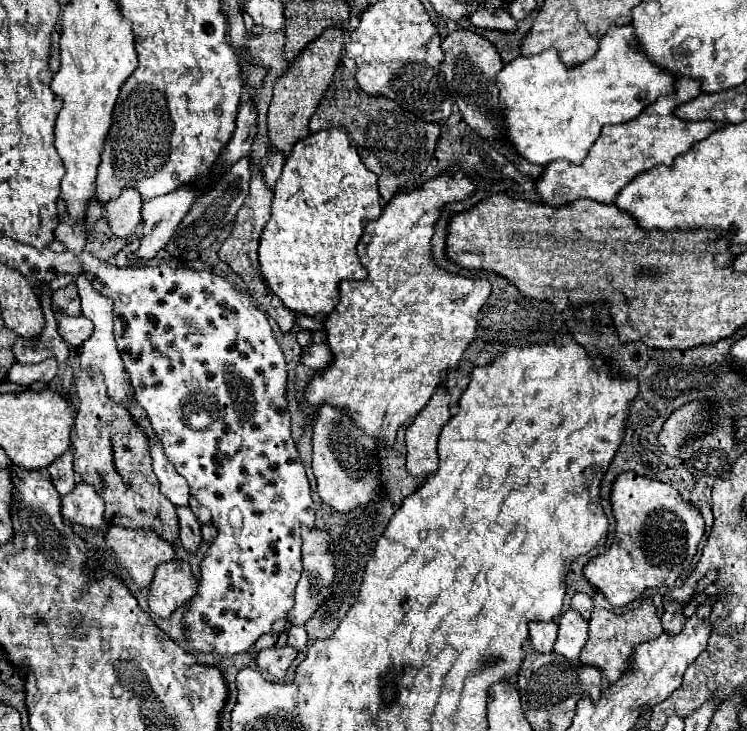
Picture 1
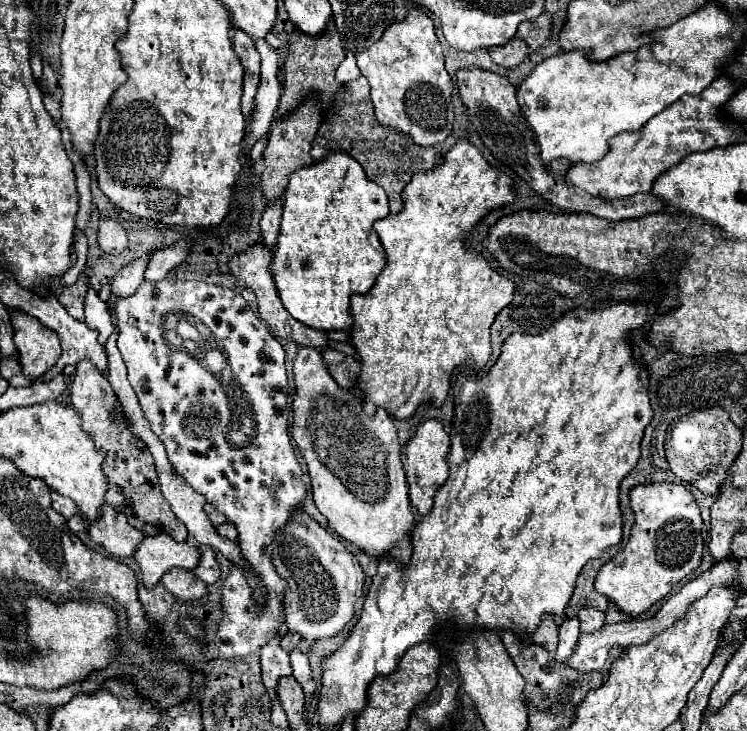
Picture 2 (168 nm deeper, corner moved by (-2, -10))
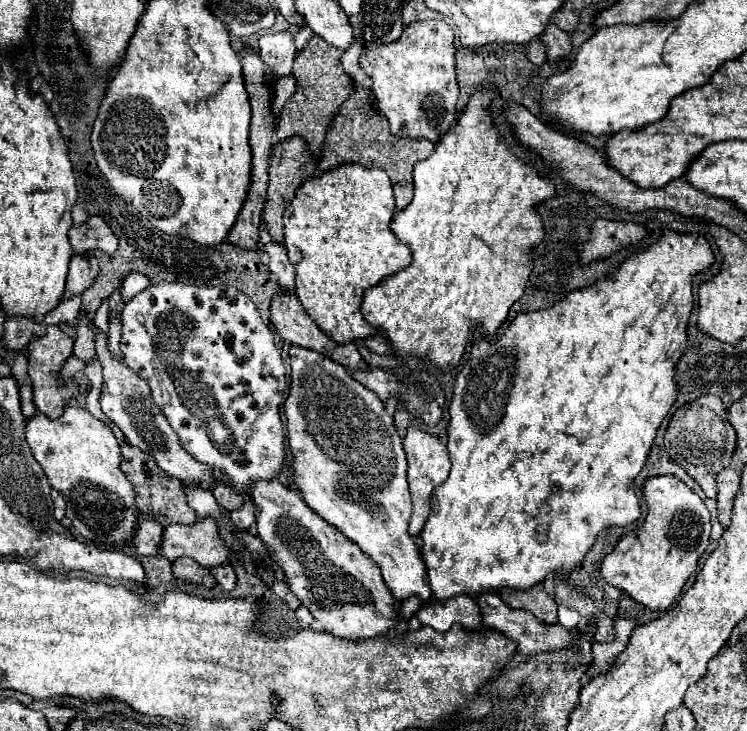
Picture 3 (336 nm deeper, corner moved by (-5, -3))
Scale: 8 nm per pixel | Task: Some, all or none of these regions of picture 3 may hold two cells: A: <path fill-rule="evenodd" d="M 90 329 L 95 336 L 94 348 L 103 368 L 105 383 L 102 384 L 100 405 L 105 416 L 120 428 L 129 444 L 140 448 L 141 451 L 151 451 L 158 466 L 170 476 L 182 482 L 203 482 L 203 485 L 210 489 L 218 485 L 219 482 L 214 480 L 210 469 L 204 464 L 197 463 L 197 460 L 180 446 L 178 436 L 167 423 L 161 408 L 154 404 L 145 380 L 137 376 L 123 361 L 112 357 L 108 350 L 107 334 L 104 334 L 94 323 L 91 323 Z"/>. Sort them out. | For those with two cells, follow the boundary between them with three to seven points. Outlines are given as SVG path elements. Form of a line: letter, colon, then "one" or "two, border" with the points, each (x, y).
A: one

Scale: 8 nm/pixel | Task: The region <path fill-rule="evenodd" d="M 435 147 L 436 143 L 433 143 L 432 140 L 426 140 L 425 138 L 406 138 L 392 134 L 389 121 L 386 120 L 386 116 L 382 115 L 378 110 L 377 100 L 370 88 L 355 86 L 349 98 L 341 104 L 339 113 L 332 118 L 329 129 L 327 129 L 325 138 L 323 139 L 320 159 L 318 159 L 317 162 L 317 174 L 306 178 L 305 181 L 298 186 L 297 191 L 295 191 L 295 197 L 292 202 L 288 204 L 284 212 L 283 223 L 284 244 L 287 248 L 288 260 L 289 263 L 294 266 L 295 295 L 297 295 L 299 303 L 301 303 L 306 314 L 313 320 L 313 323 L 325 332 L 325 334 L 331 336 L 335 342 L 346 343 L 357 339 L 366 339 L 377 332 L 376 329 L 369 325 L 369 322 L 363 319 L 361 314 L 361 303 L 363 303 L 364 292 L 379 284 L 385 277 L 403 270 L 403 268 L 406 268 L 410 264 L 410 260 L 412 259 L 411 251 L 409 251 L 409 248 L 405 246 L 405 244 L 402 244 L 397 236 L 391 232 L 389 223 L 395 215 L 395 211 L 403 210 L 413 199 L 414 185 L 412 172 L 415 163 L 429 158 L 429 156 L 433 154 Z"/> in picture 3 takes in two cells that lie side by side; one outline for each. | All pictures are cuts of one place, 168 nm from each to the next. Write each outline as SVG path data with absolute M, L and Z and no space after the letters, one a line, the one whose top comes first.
M354 87L349 98L341 104L339 113L332 118L331 124L317 162L317 174L329 171L343 163L360 164L366 168L379 167L391 181L396 200L396 211L403 210L412 201L414 185L412 172L415 163L433 154L436 143L425 138L406 138L392 134L389 121L378 110L378 103L372 89Z
M343 163L329 171L306 178L298 186L295 197L284 212L284 244L289 263L294 266L295 295L313 323L335 342L366 339L377 332L361 314L364 292L410 264L411 251L389 227L395 211L394 190L384 170L379 167L366 168L360 164Z

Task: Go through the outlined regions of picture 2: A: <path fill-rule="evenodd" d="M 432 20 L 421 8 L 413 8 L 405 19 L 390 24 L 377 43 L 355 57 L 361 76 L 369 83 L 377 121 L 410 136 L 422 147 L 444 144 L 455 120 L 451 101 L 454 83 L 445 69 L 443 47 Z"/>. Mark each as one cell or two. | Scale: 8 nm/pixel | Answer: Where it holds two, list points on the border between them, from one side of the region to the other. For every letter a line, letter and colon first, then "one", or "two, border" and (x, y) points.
A: one

